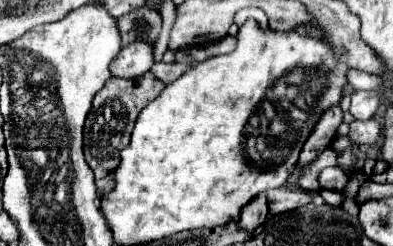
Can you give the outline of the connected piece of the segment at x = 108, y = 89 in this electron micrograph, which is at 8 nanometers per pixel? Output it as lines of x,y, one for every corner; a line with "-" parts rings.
146,72
140,78
110,78
106,82
106,86
94,96
92,108
86,116
86,124
84,124
84,156
88,166
92,168
96,180
108,176
120,162
120,152
128,146
130,142
130,134
134,130
134,122
136,116
140,114
140,110
152,102
162,90
164,90
164,82
160,82
152,72

